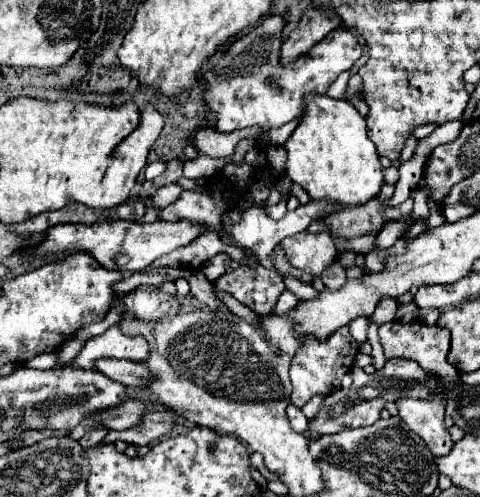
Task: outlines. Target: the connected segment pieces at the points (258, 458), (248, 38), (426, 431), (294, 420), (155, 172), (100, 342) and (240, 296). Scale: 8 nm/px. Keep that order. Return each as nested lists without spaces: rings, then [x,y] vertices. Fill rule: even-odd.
[[[253,453],[250,456],[250,463],[252,468],[258,470],[265,479],[277,479],[277,475],[271,475],[271,473],[269,473],[269,471],[265,468],[262,455],[260,453]]]
[[[267,15],[251,33],[237,39],[229,51],[217,61],[217,65],[203,75],[207,81],[205,101],[209,111],[217,115],[209,127],[221,133],[233,129],[245,129],[251,125],[261,125],[265,129],[281,127],[295,117],[301,117],[305,111],[305,95],[309,93],[327,93],[329,85],[337,79],[339,73],[353,67],[353,63],[363,55],[357,37],[349,31],[333,31],[321,43],[317,43],[307,55],[299,57],[293,65],[279,65],[279,47],[281,47],[283,17]],[[267,79],[273,79],[277,87],[269,87]]]
[[[399,399],[397,409],[403,423],[427,443],[427,447],[435,457],[447,455],[453,449],[451,435],[443,421],[445,403],[441,399],[431,399],[431,401]]]
[[[289,405],[289,407],[287,407],[287,417],[289,417],[291,427],[293,427],[297,433],[305,433],[305,431],[307,431],[309,421],[307,421],[307,417],[301,413],[301,409],[299,409],[299,407]]]
[[[156,161],[149,163],[145,168],[145,179],[153,180],[157,176],[161,175],[167,167],[167,162]]]
[[[115,323],[103,335],[91,337],[69,365],[81,369],[95,369],[95,363],[101,357],[107,359],[115,357],[115,359],[127,359],[131,363],[143,363],[149,355],[151,355],[149,343],[143,335],[125,335],[119,323]]]
[[[259,265],[257,269],[239,267],[221,275],[215,281],[215,289],[229,293],[259,315],[269,315],[277,303],[277,297],[285,291],[285,285],[281,273]]]

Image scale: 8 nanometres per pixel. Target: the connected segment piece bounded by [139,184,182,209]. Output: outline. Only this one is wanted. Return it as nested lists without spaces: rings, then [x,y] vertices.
[[[168,184],[157,189],[157,193],[155,193],[153,197],[149,197],[149,199],[139,199],[139,201],[145,201],[147,205],[151,205],[151,207],[155,207],[155,209],[163,209],[163,207],[167,207],[167,205],[176,201],[181,192],[182,188],[180,188],[179,185]]]

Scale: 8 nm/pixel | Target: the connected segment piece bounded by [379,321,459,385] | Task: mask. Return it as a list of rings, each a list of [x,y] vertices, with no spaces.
[[[389,321],[379,327],[379,337],[381,337],[381,345],[385,349],[387,359],[391,359],[391,357],[415,359],[421,367],[435,373],[447,385],[459,383],[459,371],[447,363],[447,353],[449,353],[449,331],[447,329],[437,327],[437,325],[427,327],[427,325],[421,325],[419,321],[415,321],[411,325],[405,325],[399,321]]]

